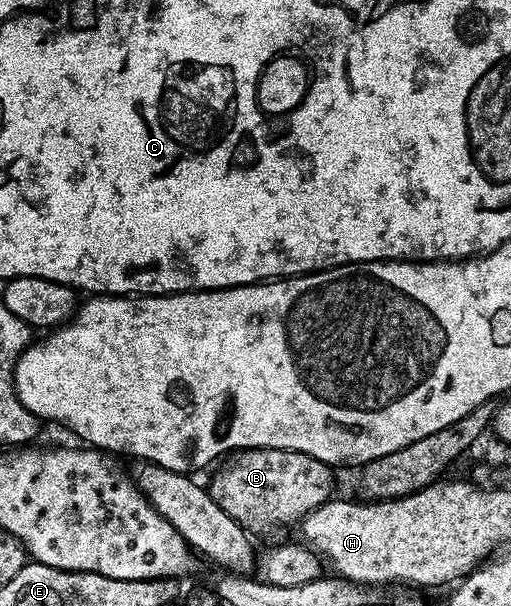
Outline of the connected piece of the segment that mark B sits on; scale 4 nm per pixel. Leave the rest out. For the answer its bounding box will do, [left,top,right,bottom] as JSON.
[208,448,335,537]

